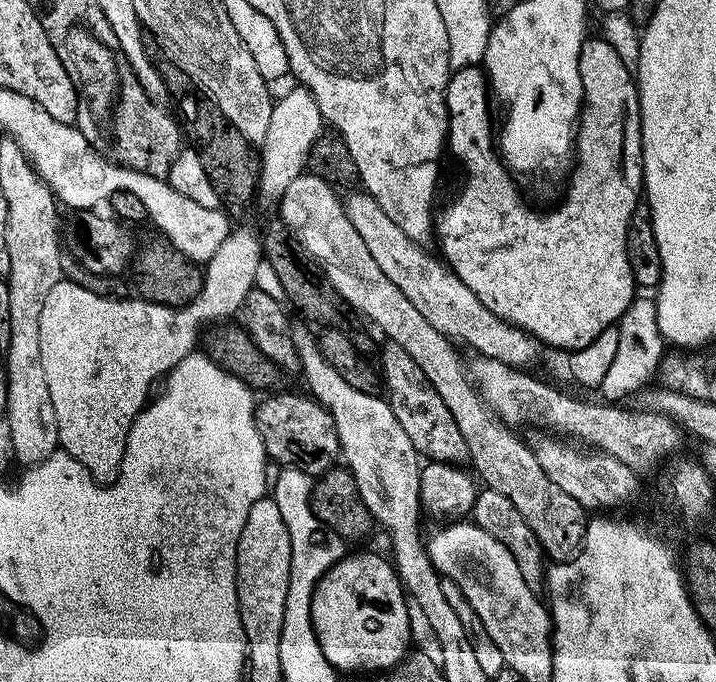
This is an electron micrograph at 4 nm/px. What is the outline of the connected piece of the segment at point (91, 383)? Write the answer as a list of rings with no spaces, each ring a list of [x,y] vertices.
[[[240,228],[237,232],[236,229],[229,231],[228,236],[222,242],[222,246],[218,246],[218,250],[206,261],[206,267],[202,272],[204,284],[200,288],[200,293],[183,306],[156,304],[153,300],[146,300],[143,298],[135,298],[136,300],[132,300],[133,298],[99,296],[67,278],[62,278],[54,286],[54,290],[50,290],[50,295],[46,297],[46,306],[42,306],[42,323],[38,329],[38,334],[42,338],[42,370],[46,370],[46,386],[50,386],[50,402],[54,402],[54,418],[58,418],[60,448],[65,452],[69,452],[78,462],[82,462],[82,466],[92,476],[93,480],[103,482],[108,486],[112,486],[112,484],[115,485],[117,481],[119,481],[120,463],[124,461],[124,451],[128,445],[130,426],[136,421],[136,415],[149,403],[150,395],[148,396],[148,391],[151,390],[152,383],[154,383],[159,376],[160,379],[167,377],[172,368],[178,366],[178,362],[182,362],[182,358],[186,358],[186,354],[190,354],[194,351],[197,347],[196,335],[199,334],[200,327],[202,327],[203,324],[212,326],[217,322],[227,321],[229,318],[232,318],[235,312],[237,315],[237,313],[243,309],[246,294],[250,294],[250,290],[257,287],[256,267],[258,267],[259,264],[262,264],[262,244],[258,239],[257,233],[255,236],[250,229]]]

